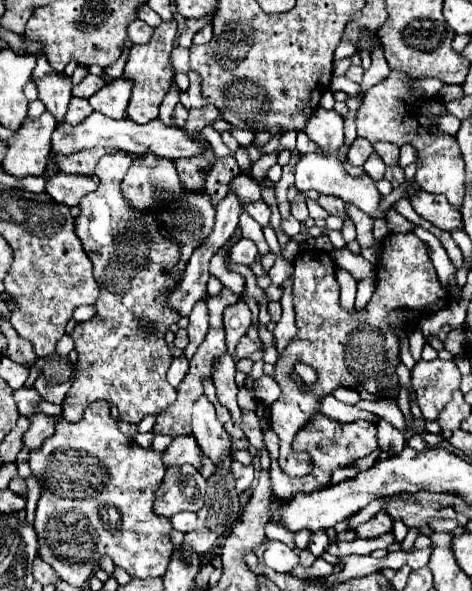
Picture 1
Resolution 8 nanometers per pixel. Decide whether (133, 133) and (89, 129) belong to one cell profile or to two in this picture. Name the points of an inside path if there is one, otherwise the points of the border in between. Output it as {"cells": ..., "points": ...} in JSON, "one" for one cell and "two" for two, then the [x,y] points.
{"cells":"one","points":[[132,132]]}

